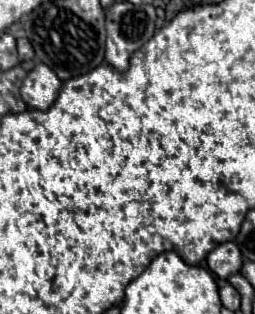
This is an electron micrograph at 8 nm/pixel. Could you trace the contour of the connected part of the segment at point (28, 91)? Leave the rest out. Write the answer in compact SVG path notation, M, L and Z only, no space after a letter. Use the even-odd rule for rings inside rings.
M38 63L24 79L20 95L28 107L46 111L56 101L58 91L60 91L60 79L56 77L56 73L50 67Z

